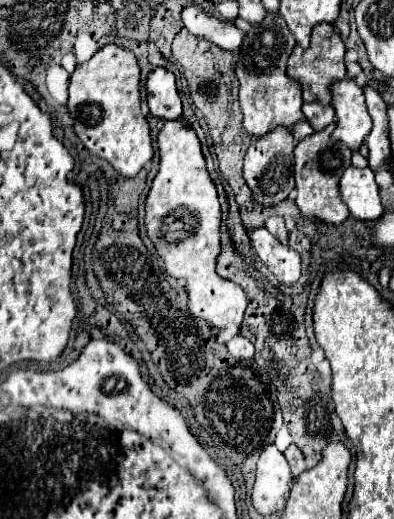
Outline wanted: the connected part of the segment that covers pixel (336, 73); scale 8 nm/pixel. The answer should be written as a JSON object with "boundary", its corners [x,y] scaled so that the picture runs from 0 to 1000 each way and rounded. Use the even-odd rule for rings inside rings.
{"boundary":[[[812,42],[797,50],[787,92],[766,96],[761,89],[751,89],[741,96],[741,104],[731,112],[731,146],[766,162],[772,197],[822,197],[822,200],[838,197],[843,158],[868,154],[878,146],[873,100],[878,100],[878,89],[873,89],[863,66],[848,58],[843,46],[827,46],[827,42]]]}

